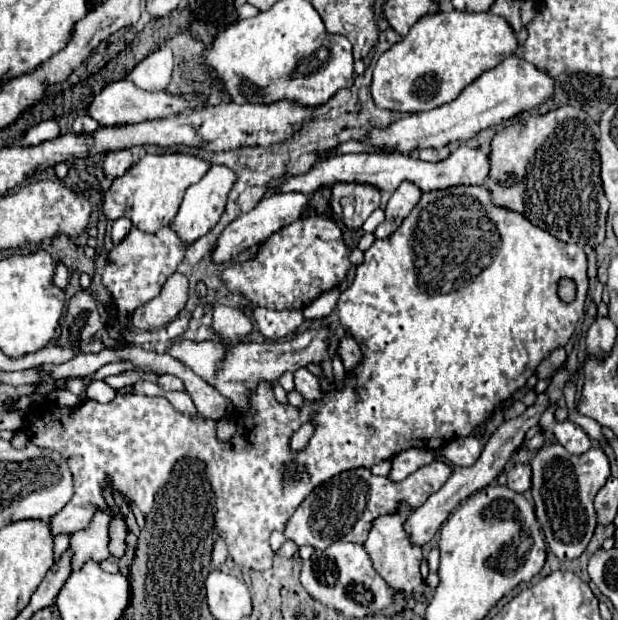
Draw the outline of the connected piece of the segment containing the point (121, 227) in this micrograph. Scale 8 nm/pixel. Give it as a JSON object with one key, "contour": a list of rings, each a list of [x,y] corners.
{"contour":[[[126,217],[116,219],[114,225],[112,225],[112,241],[114,241],[114,245],[122,243],[122,239],[128,235],[130,229],[132,229],[132,221],[130,219],[126,219]]]}

